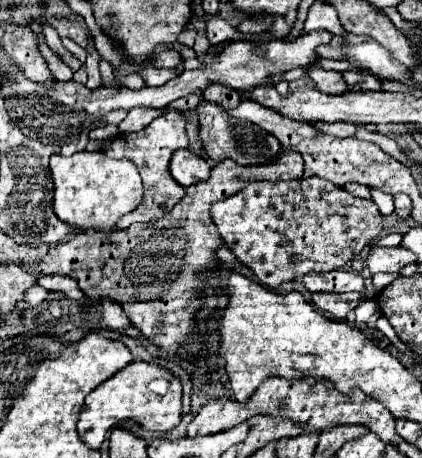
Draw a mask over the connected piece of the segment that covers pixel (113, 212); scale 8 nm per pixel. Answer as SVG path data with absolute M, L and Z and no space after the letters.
M80 151L72 157L52 155L50 173L54 179L54 213L80 229L100 229L108 233L120 215L134 211L142 201L142 181L138 169L128 159L110 159L104 151Z

